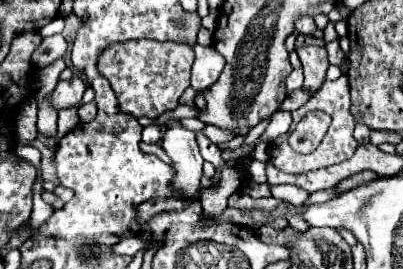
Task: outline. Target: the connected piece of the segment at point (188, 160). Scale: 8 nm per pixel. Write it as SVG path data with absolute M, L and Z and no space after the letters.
M168 120L168 132L164 134L162 148L172 160L174 178L170 188L178 192L180 198L194 196L200 190L202 162L204 162L194 132L182 128L176 120Z

